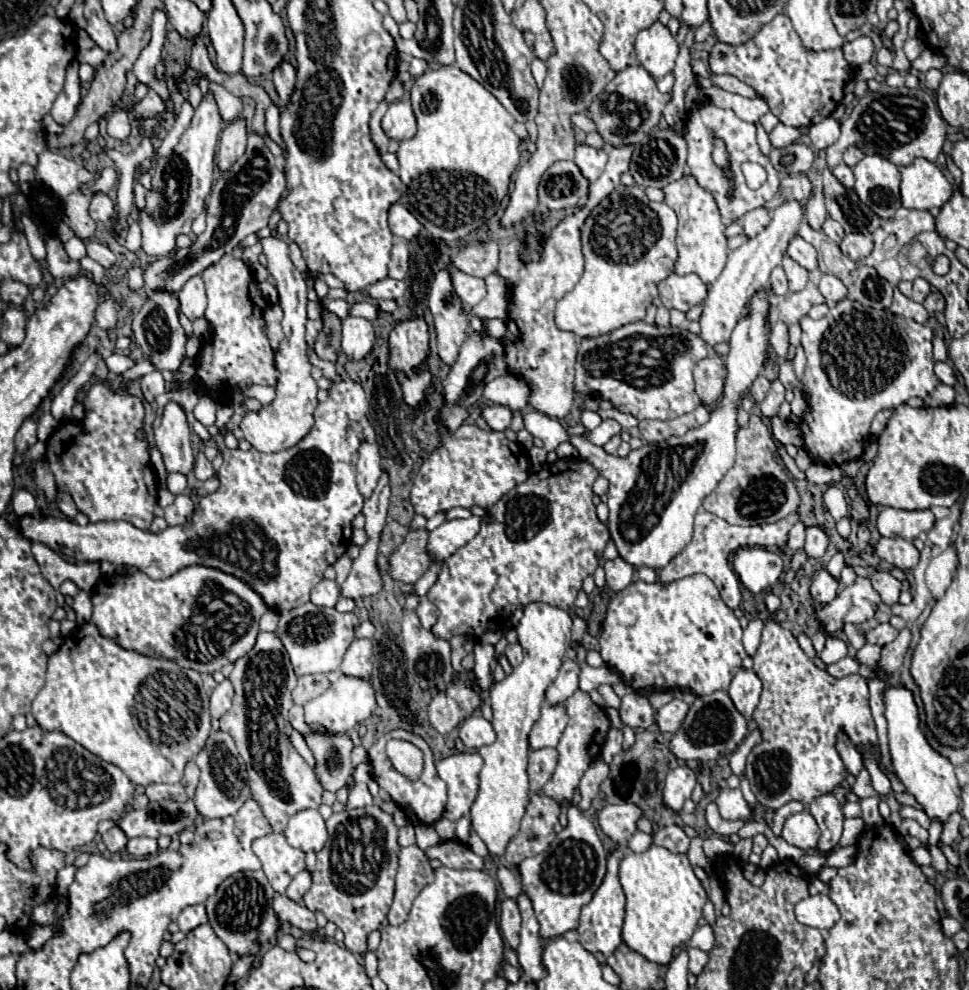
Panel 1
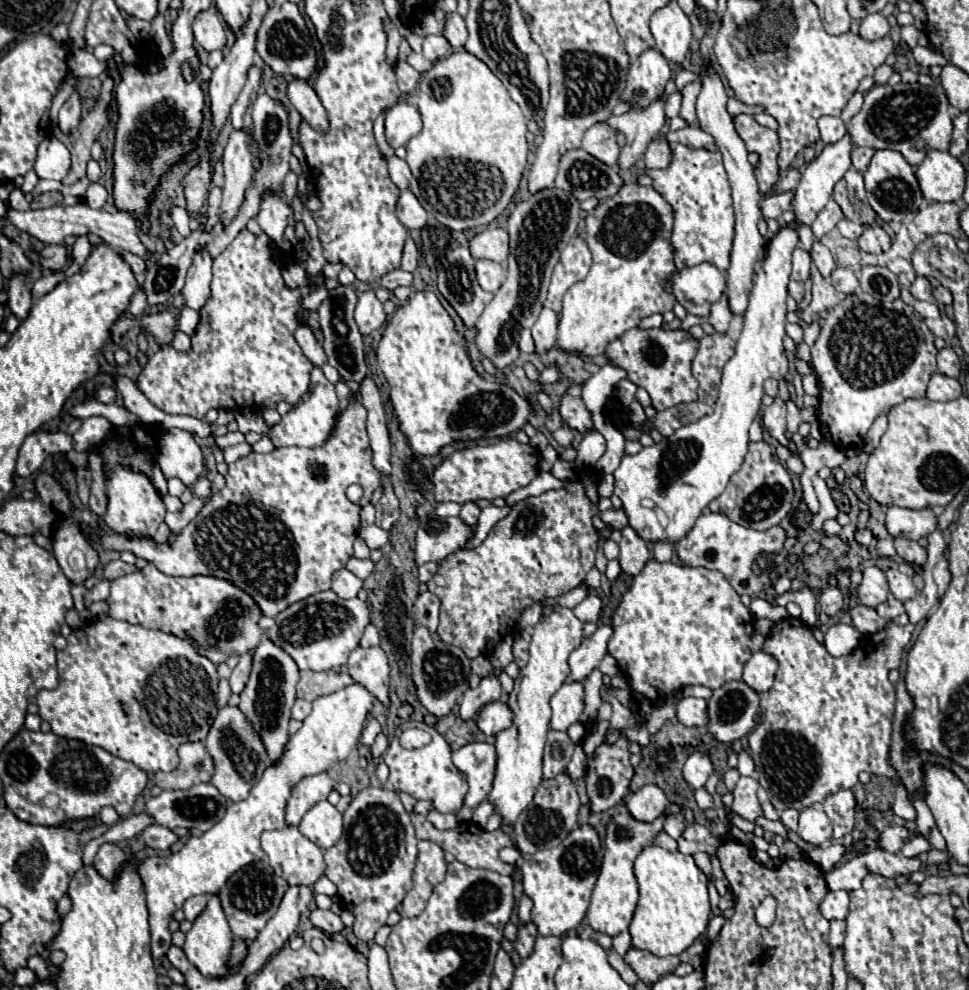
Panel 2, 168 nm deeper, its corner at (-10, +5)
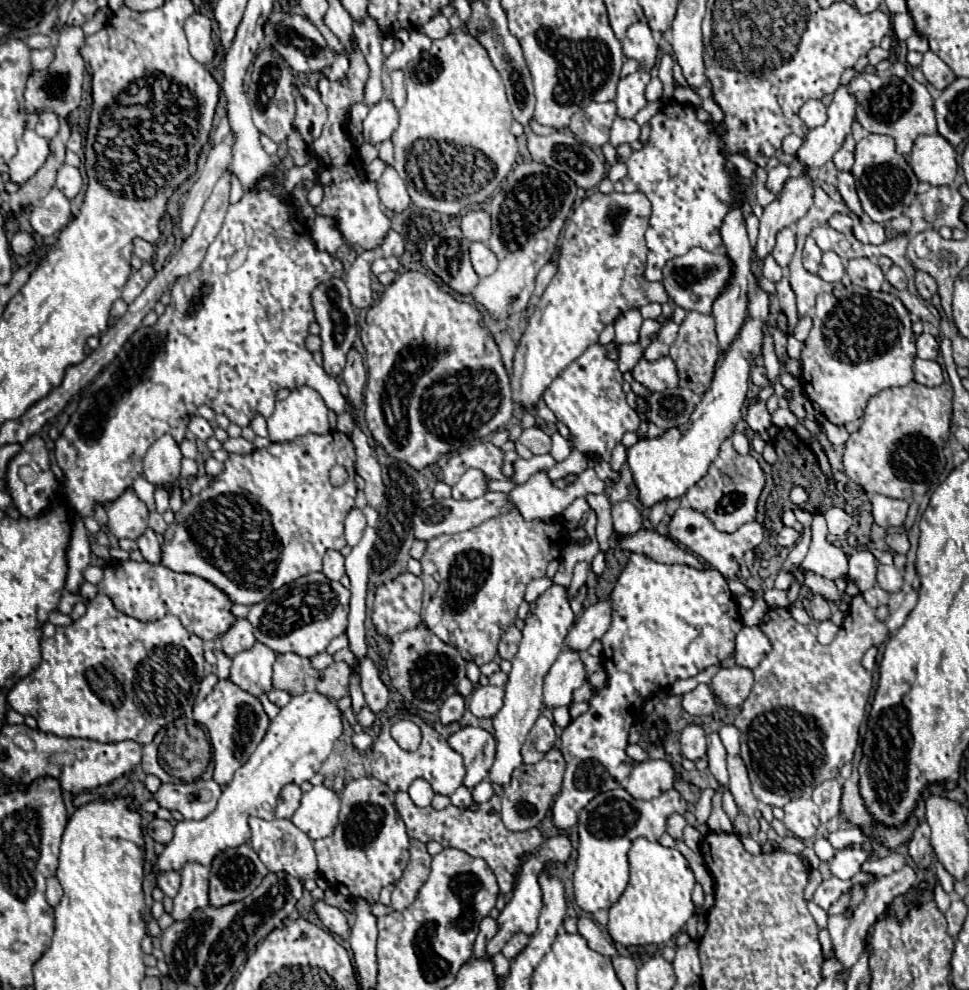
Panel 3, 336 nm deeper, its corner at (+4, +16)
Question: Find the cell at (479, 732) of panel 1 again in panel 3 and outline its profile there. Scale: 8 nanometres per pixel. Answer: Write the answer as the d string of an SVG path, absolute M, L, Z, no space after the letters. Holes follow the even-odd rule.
M477 686L469 696L469 710L477 718L493 718L503 708L503 688Z

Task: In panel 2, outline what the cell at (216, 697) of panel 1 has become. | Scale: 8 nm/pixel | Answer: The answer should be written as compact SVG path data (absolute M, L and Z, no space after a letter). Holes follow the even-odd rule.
M245 653L245 655L239 657L239 663L237 663L237 667L233 669L233 673L231 673L231 677L229 677L229 685L231 685L233 693L241 693L241 691L243 691L247 679L249 679L251 663L253 663L253 661L251 661L251 653Z

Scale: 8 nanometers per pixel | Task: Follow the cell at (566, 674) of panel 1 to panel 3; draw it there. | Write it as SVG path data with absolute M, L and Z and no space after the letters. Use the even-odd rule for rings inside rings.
M609 600L597 602L583 610L581 618L571 626L567 634L567 646L575 652L587 650L595 640L599 640L609 628Z

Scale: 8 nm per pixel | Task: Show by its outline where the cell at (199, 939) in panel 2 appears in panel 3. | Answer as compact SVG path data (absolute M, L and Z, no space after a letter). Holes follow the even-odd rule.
M185 864L181 870L181 892L175 896L175 908L171 912L175 922L183 922L191 918L197 908L207 908L207 882L209 868L201 864Z

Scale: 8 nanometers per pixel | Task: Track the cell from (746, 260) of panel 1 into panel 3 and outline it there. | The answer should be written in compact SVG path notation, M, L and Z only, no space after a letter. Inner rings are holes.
M839 86L833 94L833 104L827 108L827 122L807 132L803 146L795 154L795 162L805 170L821 168L841 148L845 136L851 134L855 104L845 86Z

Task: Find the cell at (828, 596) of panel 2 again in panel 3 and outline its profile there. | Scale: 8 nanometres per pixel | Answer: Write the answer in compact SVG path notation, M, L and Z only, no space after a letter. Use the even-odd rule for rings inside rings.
M813 594L813 598L811 598L811 616L815 620L827 620L831 616L829 602L821 594Z

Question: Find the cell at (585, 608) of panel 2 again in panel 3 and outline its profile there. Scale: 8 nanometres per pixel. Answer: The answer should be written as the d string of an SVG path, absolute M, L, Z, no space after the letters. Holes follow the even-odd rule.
M577 562L577 564L575 564L573 580L571 580L571 584L567 586L567 596L569 596L569 600L573 600L573 598L577 596L577 592L585 586L587 572L589 572L589 568L587 568L587 564L585 564L585 562Z

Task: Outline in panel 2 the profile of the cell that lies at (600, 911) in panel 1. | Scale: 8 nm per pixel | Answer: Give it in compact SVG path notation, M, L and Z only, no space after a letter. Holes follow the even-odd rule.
M669 805L667 811L651 823L639 823L637 819L631 819L629 811L625 811L625 809L611 817L611 821L607 823L607 833L605 833L605 855L603 855L601 871L599 871L595 889L591 893L591 903L587 909L587 921L593 931L601 931L611 937L627 931L635 905L637 905L637 899L639 899L637 879L633 875L633 863L645 847L655 843L655 835L663 831L665 819L671 815L677 815L677 813L681 813L681 807Z

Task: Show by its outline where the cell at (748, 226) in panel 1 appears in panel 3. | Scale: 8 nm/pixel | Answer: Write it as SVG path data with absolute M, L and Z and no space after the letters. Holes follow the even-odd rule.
M779 164L777 168L773 168L773 170L769 170L769 178L767 178L767 190L769 192L773 192L773 194L779 194L781 192L781 188L785 186L785 182L791 178L791 174L789 174L789 168L785 166L785 164Z

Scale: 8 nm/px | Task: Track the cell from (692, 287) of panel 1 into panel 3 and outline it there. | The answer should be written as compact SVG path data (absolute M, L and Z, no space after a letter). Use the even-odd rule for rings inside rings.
M691 248L685 256L669 260L663 268L663 286L669 298L681 306L683 310L697 310L703 314L711 314L711 304L721 292L721 284L725 284L725 276L729 276L729 260L725 260L723 252L707 252L703 248Z

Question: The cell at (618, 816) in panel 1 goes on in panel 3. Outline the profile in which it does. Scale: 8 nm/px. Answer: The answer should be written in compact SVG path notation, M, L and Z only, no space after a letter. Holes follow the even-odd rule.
M645 760L635 764L623 788L637 800L651 800L661 792L671 790L673 778L675 772L667 760Z

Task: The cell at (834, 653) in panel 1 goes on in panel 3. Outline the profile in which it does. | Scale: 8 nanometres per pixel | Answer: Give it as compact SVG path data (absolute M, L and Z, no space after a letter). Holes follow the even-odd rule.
M831 620L817 622L817 640L819 640L821 644L829 644L829 642L835 638L837 630L839 630L839 626L835 626Z

